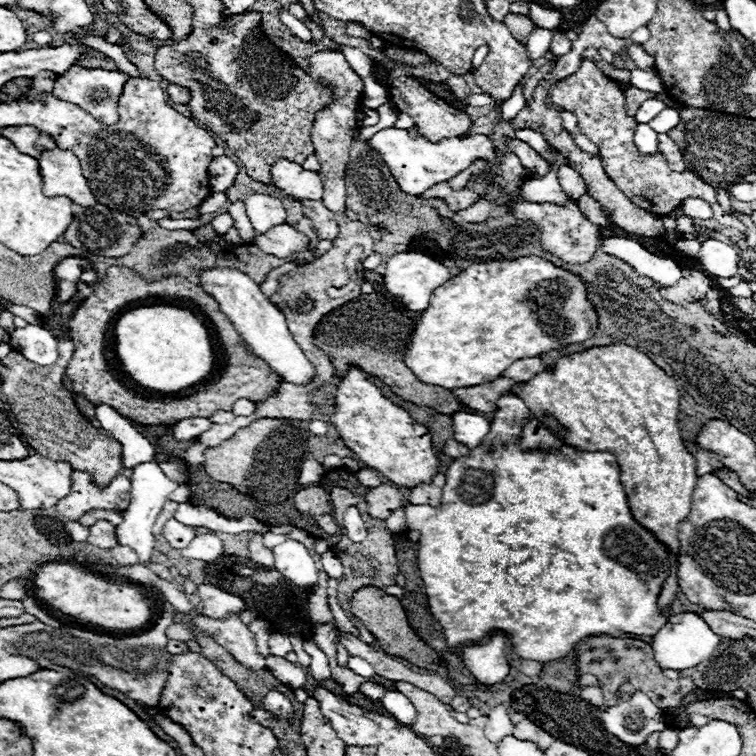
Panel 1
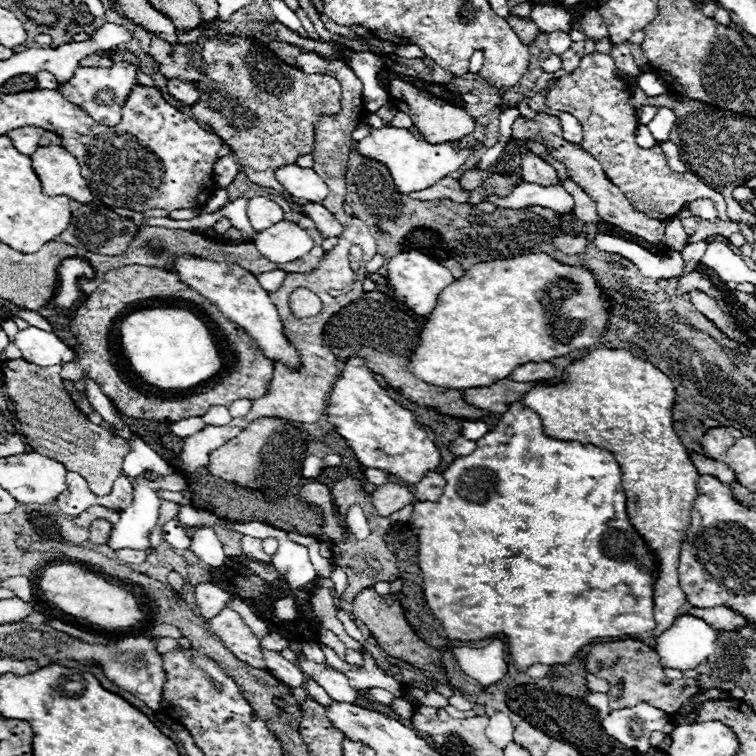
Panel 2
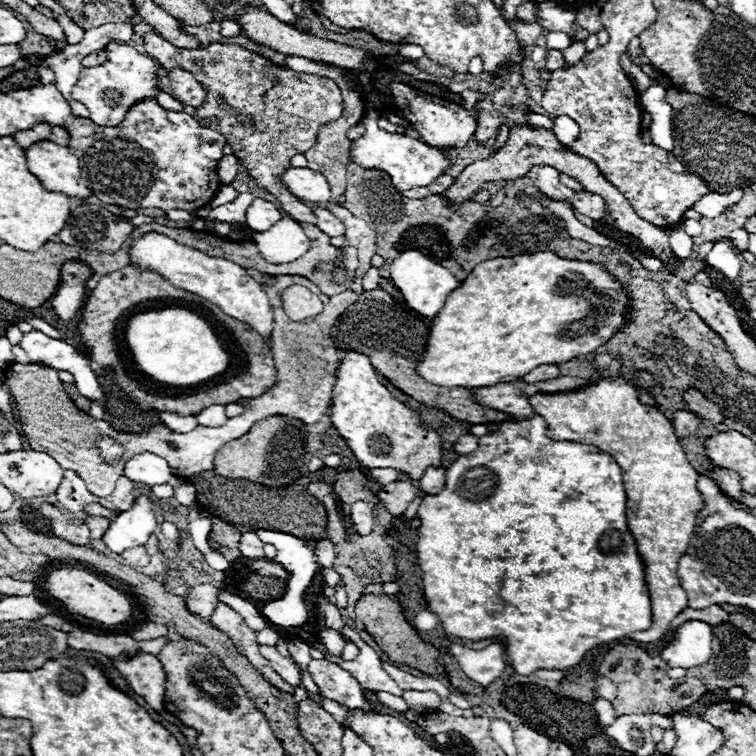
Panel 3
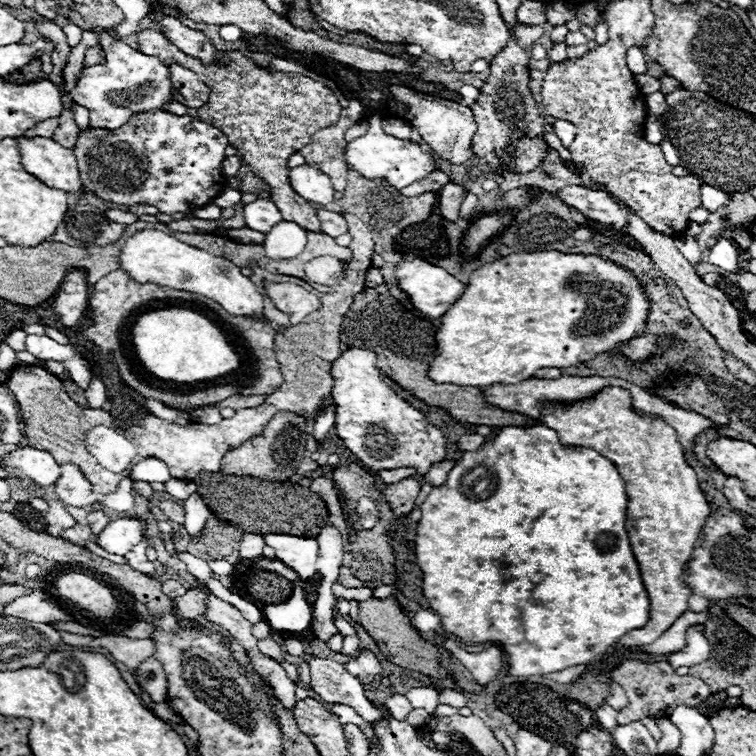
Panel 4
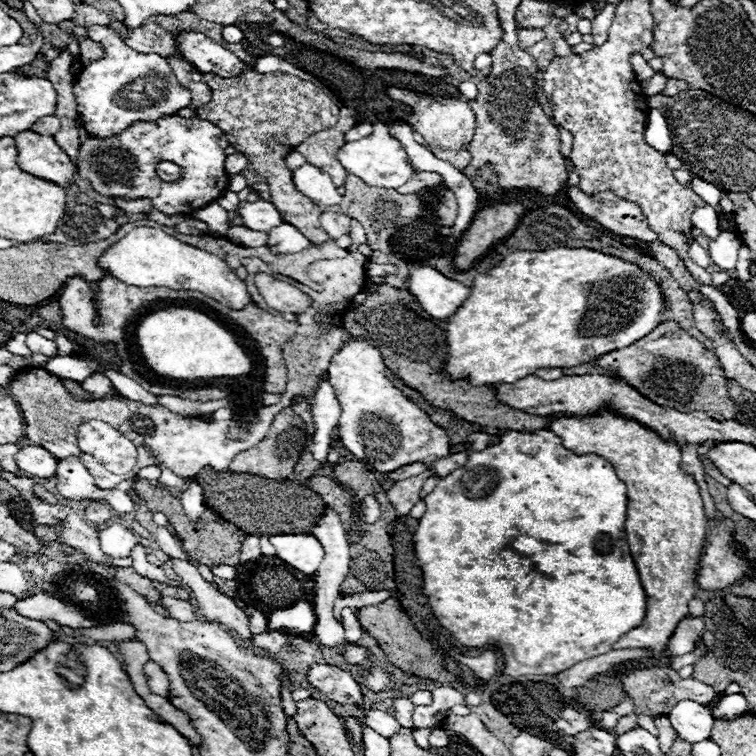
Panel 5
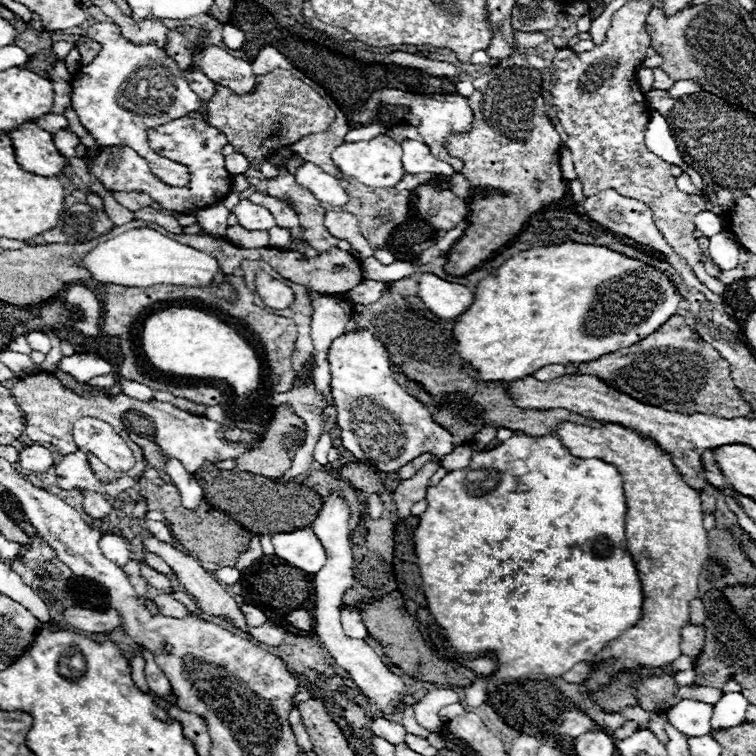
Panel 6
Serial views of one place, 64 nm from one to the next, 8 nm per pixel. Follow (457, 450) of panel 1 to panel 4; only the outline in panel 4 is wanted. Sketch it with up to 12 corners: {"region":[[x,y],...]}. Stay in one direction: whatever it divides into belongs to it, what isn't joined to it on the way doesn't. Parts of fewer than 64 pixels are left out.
{"region":[[466,434],[456,442],[458,450],[468,452],[480,448],[486,438]]}

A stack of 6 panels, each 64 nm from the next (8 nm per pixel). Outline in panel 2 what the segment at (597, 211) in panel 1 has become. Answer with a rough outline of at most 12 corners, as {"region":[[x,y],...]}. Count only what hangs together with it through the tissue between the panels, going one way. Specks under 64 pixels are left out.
{"region":[[572,180],[564,182],[574,196],[578,216],[584,222],[598,224],[596,204]]}

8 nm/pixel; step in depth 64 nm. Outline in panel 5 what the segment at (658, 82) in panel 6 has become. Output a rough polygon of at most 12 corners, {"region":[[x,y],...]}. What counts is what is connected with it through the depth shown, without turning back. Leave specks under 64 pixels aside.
{"region":[[654,74],[642,80],[642,92],[646,96],[662,92],[666,86],[664,74]]}

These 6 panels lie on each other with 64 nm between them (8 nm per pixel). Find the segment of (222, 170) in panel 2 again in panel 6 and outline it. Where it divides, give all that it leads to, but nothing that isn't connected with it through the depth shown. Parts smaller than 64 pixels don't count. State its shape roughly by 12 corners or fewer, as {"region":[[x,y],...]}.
{"region":[[238,152],[226,156],[230,174],[244,174],[250,164]]}

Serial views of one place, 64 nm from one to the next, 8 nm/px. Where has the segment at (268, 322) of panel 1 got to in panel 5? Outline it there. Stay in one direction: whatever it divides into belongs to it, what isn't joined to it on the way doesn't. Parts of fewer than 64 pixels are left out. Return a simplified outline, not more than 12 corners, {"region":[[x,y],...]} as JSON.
{"region":[[134,228],[98,264],[132,286],[252,302],[222,258]]}

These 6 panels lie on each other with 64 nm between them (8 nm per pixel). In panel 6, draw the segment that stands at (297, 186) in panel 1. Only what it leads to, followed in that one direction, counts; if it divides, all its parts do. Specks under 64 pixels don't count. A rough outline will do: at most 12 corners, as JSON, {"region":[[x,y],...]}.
{"region":[[304,162],[294,176],[322,204],[344,206],[346,190],[316,164]]}

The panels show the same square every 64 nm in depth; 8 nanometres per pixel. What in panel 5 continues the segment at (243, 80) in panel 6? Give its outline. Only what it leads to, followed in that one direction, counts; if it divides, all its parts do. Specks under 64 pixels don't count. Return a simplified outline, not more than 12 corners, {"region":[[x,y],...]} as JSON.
{"region":[[202,32],[174,34],[176,46],[202,72],[238,76],[242,62]]}

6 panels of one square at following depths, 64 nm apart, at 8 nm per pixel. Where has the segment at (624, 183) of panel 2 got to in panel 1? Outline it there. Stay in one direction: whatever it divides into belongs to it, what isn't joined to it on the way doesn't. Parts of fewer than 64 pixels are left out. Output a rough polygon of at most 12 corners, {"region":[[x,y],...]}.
{"region":[[590,60],[550,86],[600,148],[610,180],[652,214],[704,198],[746,232],[714,188],[634,144],[624,90]]}

